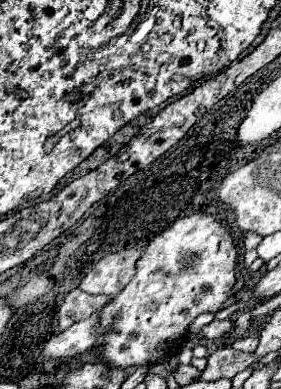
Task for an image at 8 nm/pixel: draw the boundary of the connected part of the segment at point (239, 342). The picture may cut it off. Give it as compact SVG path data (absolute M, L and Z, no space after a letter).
M240 337L240 339L236 339L236 341L232 343L234 349L238 349L238 351L248 351L248 353L254 353L256 345L258 345L258 339L256 339L256 337Z

